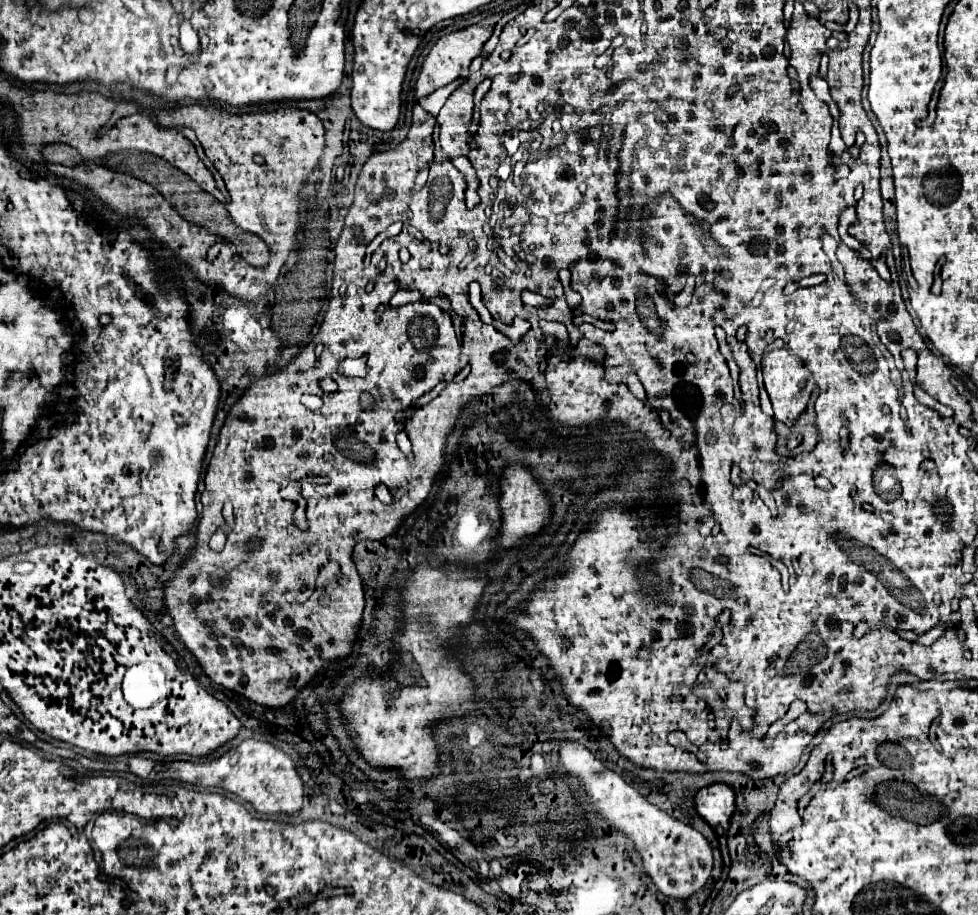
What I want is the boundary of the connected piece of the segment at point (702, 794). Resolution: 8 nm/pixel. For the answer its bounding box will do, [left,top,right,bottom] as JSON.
[696,784,736,828]

